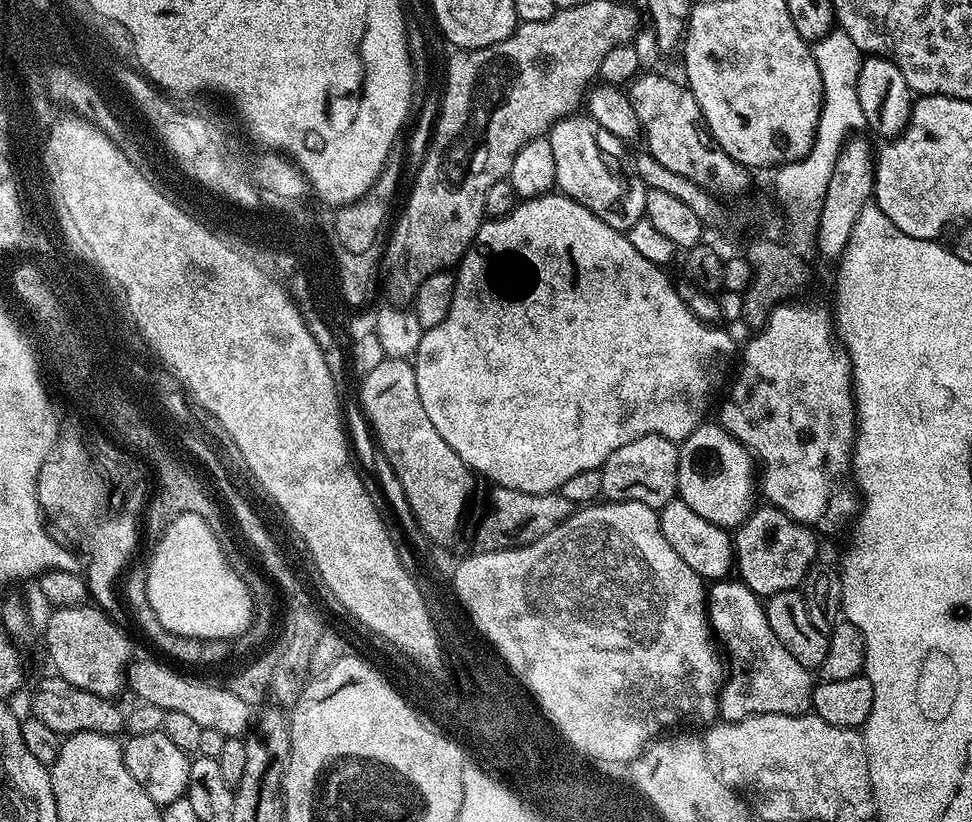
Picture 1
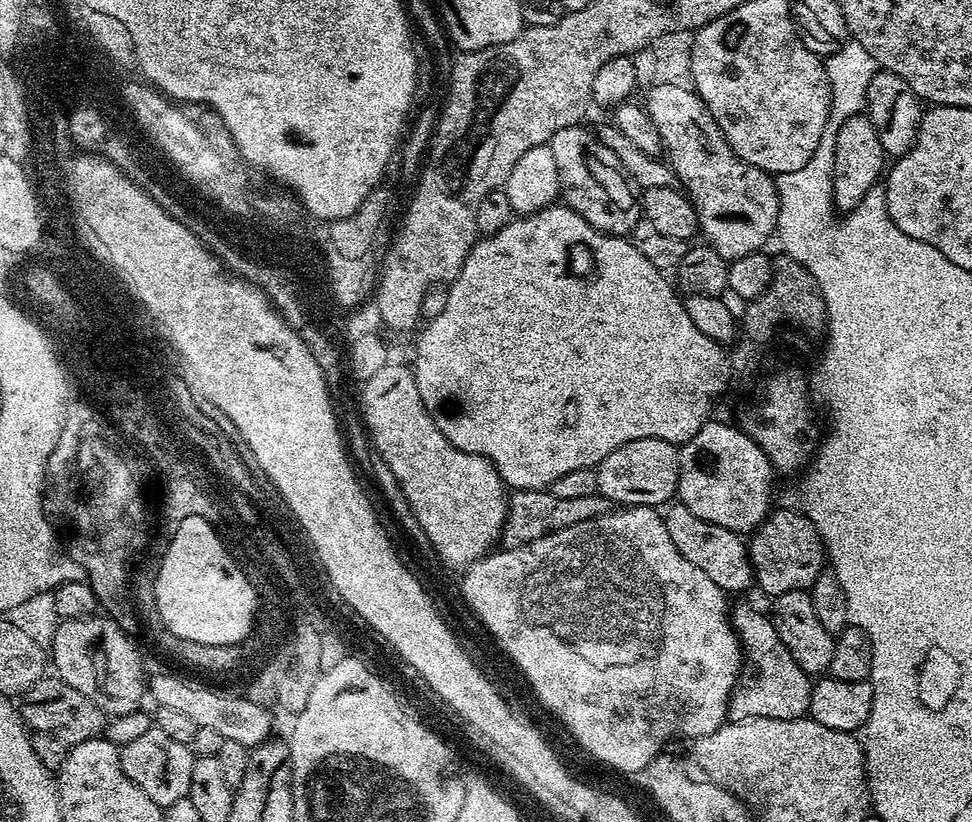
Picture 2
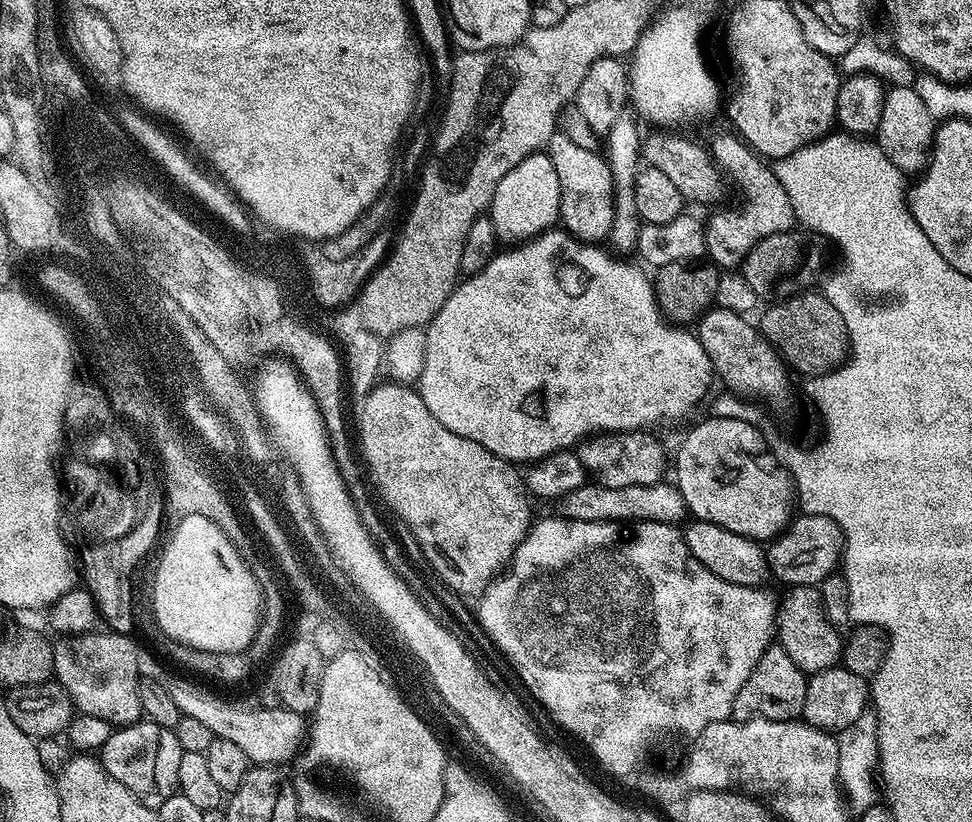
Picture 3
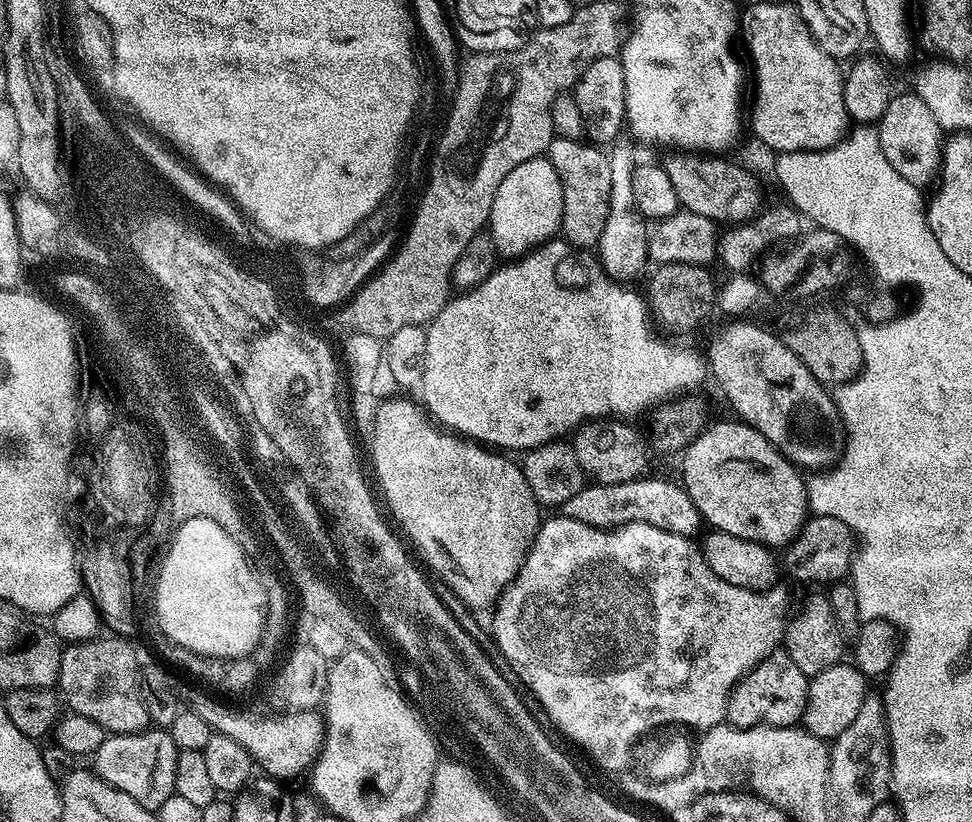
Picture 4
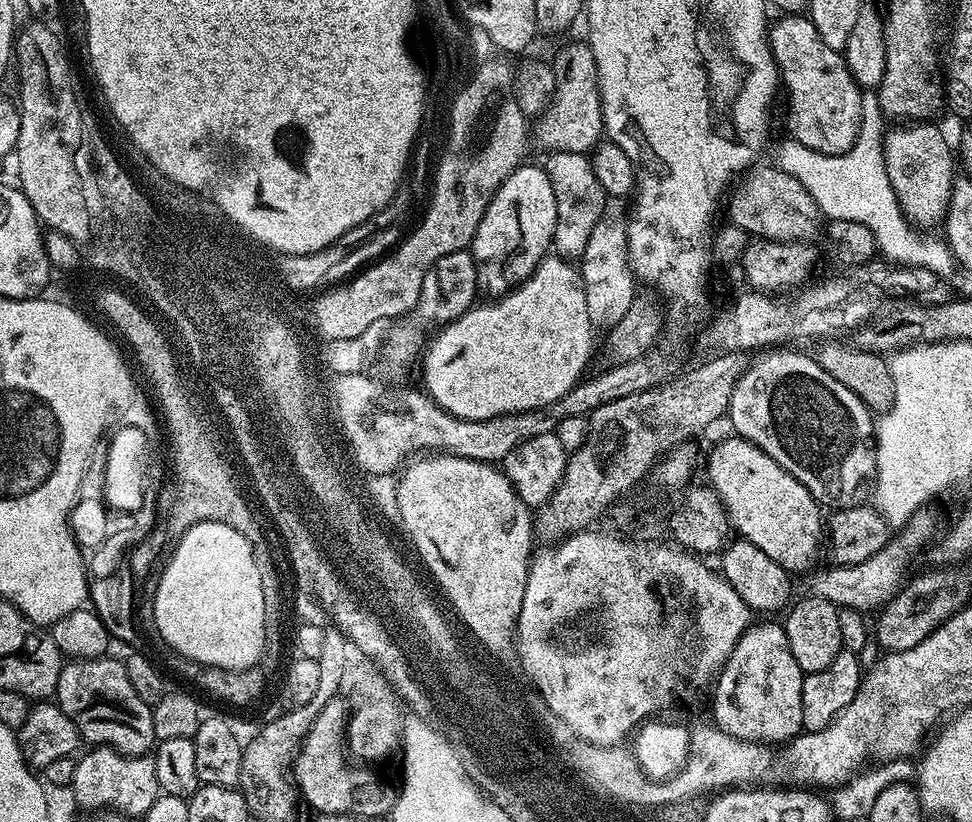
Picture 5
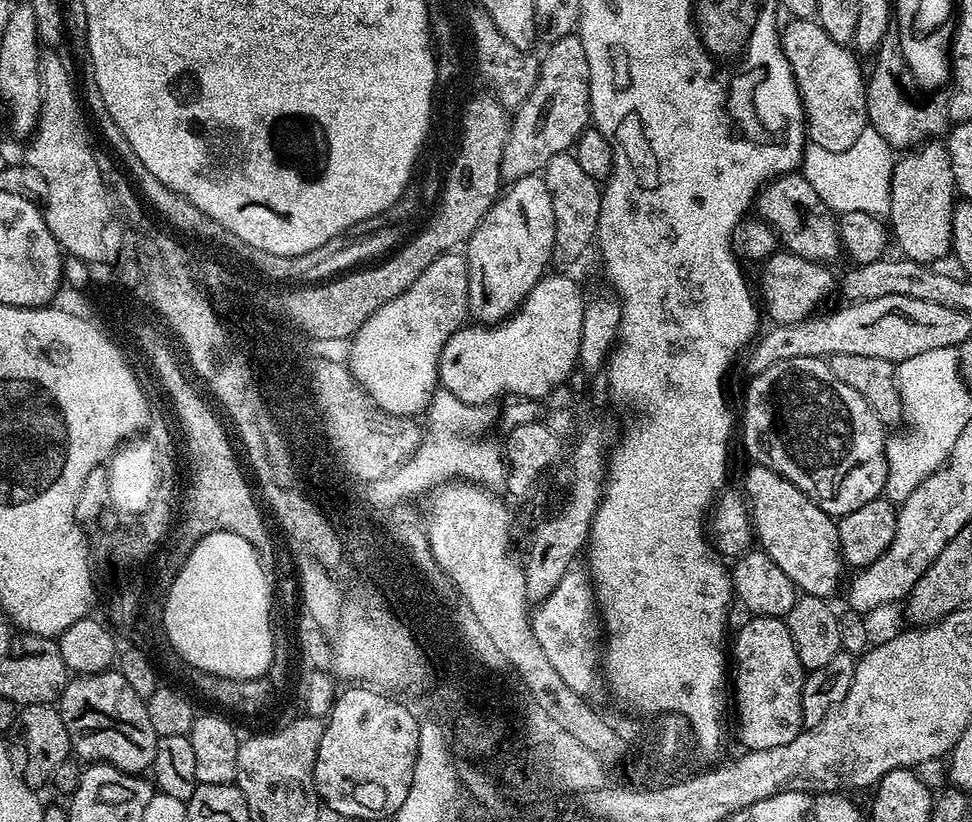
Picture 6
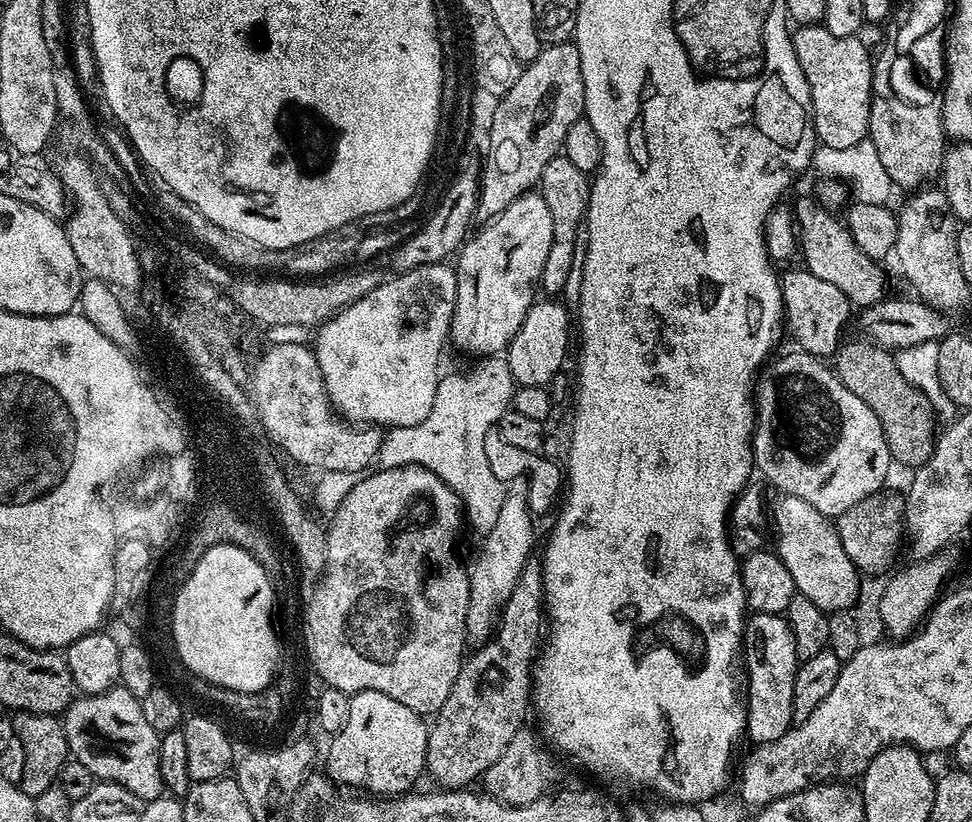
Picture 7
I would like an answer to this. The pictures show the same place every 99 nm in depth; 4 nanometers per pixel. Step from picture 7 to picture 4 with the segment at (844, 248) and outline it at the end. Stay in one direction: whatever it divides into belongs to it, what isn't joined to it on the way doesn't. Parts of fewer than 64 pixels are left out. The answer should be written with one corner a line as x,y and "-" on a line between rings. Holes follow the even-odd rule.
672,154
668,161
663,161
662,167
666,170
666,174
670,174
670,183
674,185
674,194
678,194
678,202
680,203
680,208
686,212
693,212
694,214
703,214
704,217
715,220
717,225
720,226
735,226
738,224
743,224
755,217
757,213
761,211
764,196
760,193
760,180
751,172
748,168
743,168
740,164
735,164
732,160
724,160
728,158
721,158
716,154

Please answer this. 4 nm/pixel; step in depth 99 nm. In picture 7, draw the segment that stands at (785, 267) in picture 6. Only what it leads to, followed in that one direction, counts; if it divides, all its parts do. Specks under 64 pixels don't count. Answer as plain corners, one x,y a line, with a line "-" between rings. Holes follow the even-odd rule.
807,270
799,271
783,273
780,282
787,331
792,331
793,338
800,343
797,345
808,355
817,358
835,357
842,347
842,341
845,339
845,337
843,338
844,327
848,324
848,315
854,312
853,305
849,304
846,294
842,294
842,290
838,290
838,286
826,282
823,278
814,278
814,274
810,274

